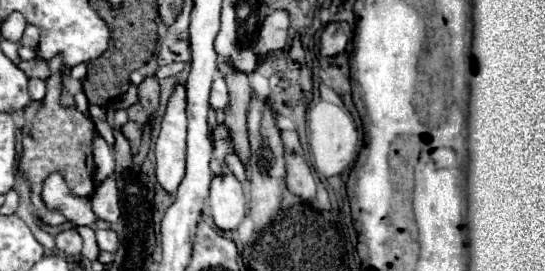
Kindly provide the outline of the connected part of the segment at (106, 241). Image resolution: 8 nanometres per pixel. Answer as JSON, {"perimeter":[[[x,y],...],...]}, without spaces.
{"perimeter":[[[107,228],[107,230],[95,230],[97,234],[97,244],[99,244],[99,250],[107,250],[107,252],[115,252],[117,246],[119,246],[119,238],[117,238],[117,232],[113,228]]]}

